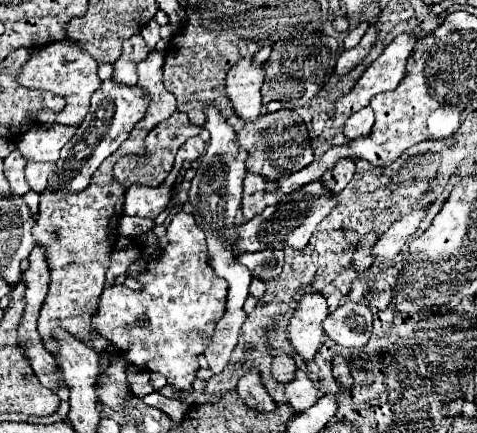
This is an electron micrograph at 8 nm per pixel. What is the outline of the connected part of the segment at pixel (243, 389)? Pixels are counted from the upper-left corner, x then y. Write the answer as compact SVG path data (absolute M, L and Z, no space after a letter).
M253 369L249 371L245 377L239 379L237 383L237 393L239 397L255 411L261 411L261 413L267 413L267 411L275 411L277 405L275 401L267 395L261 379L259 379L259 371Z

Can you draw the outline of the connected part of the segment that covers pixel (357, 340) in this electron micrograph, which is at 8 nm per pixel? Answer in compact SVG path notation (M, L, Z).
M345 303L337 311L329 313L323 321L325 333L341 347L359 349L367 345L371 335L373 313L361 303Z

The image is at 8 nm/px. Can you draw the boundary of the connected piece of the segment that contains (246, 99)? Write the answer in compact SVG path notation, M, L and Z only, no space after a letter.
M241 59L231 67L225 79L227 97L235 109L235 115L247 125L261 115L261 85L263 65L253 65L253 59Z

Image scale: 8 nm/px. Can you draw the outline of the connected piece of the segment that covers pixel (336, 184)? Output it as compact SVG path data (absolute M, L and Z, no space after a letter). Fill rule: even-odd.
M341 159L339 165L335 165L329 171L329 189L333 193L339 193L351 181L353 171L355 171L355 163L351 159Z

